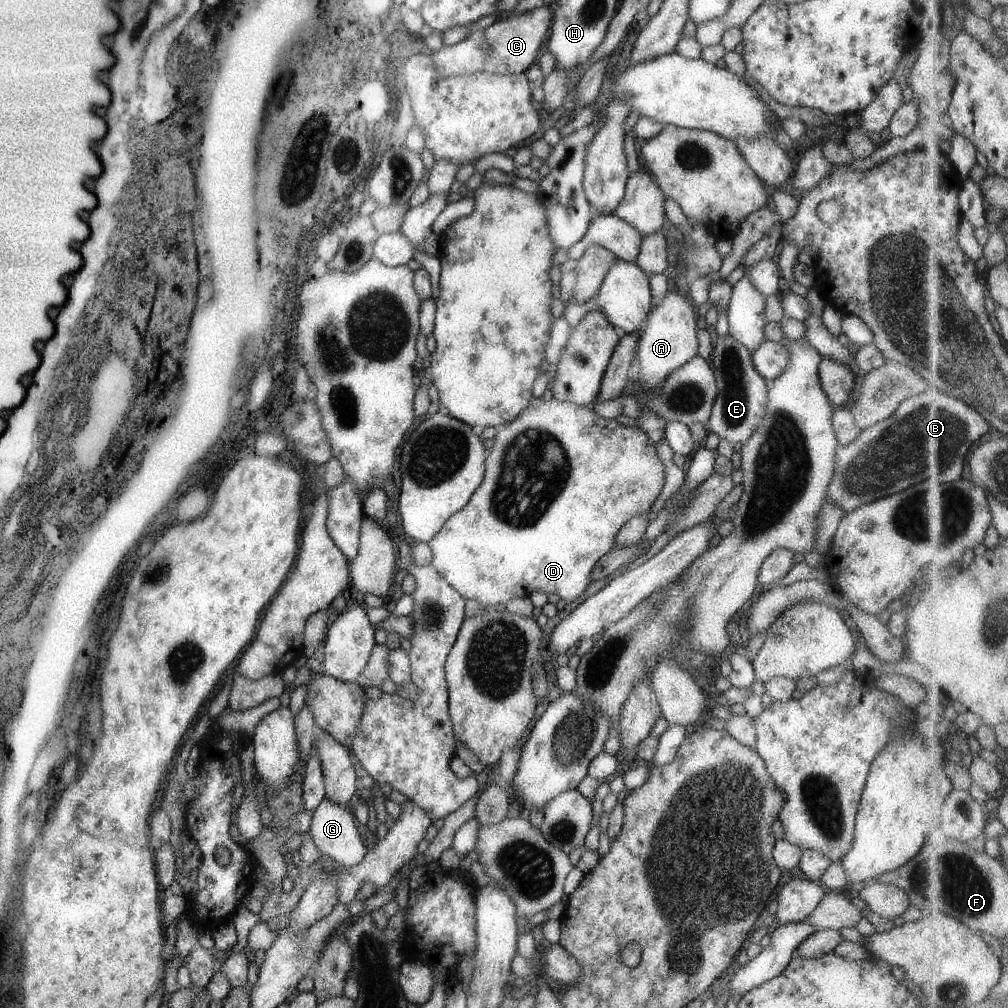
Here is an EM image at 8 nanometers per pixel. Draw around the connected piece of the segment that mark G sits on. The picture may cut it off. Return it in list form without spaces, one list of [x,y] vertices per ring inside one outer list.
[[[324,797],[315,808],[307,834],[321,855],[330,857],[335,862],[343,863],[345,867],[351,867],[363,859],[367,850],[365,846],[362,846],[357,827],[353,820],[351,805],[341,806]]]

